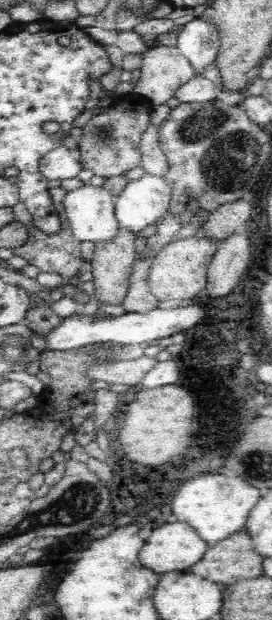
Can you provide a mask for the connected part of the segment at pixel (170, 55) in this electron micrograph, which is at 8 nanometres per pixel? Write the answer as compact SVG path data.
M156 45L143 54L140 78L133 93L141 95L153 105L166 104L177 91L197 74L191 62L178 47Z

